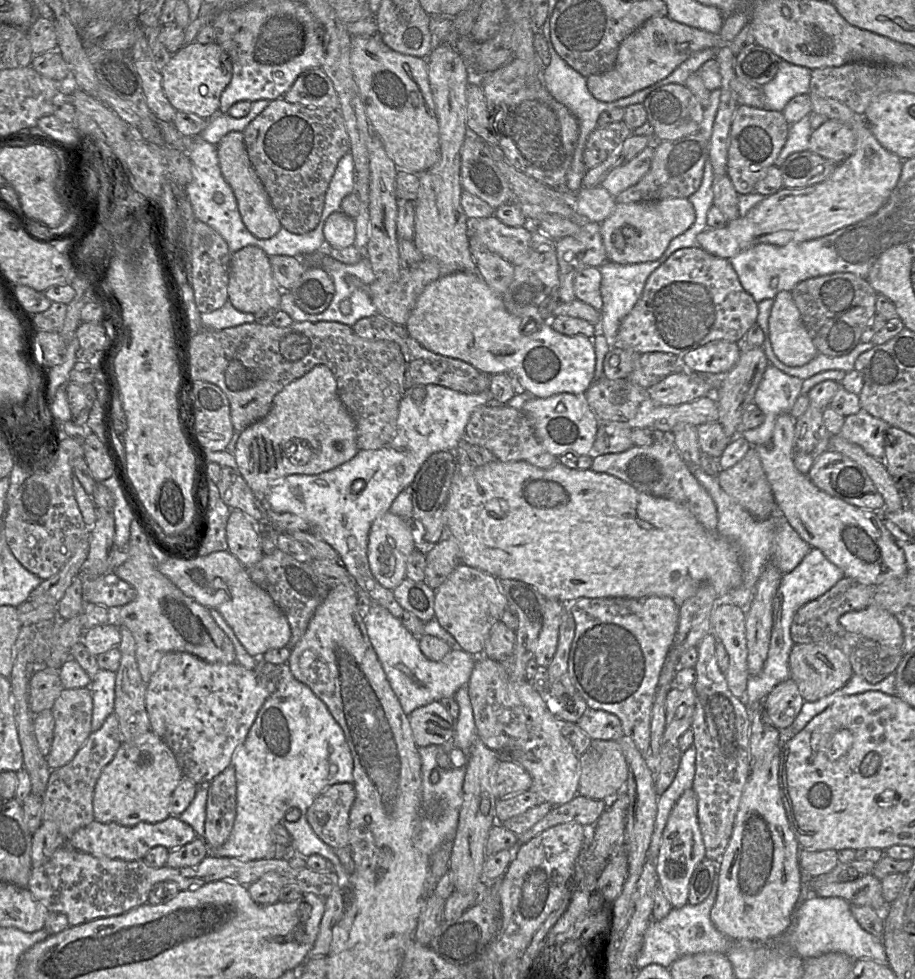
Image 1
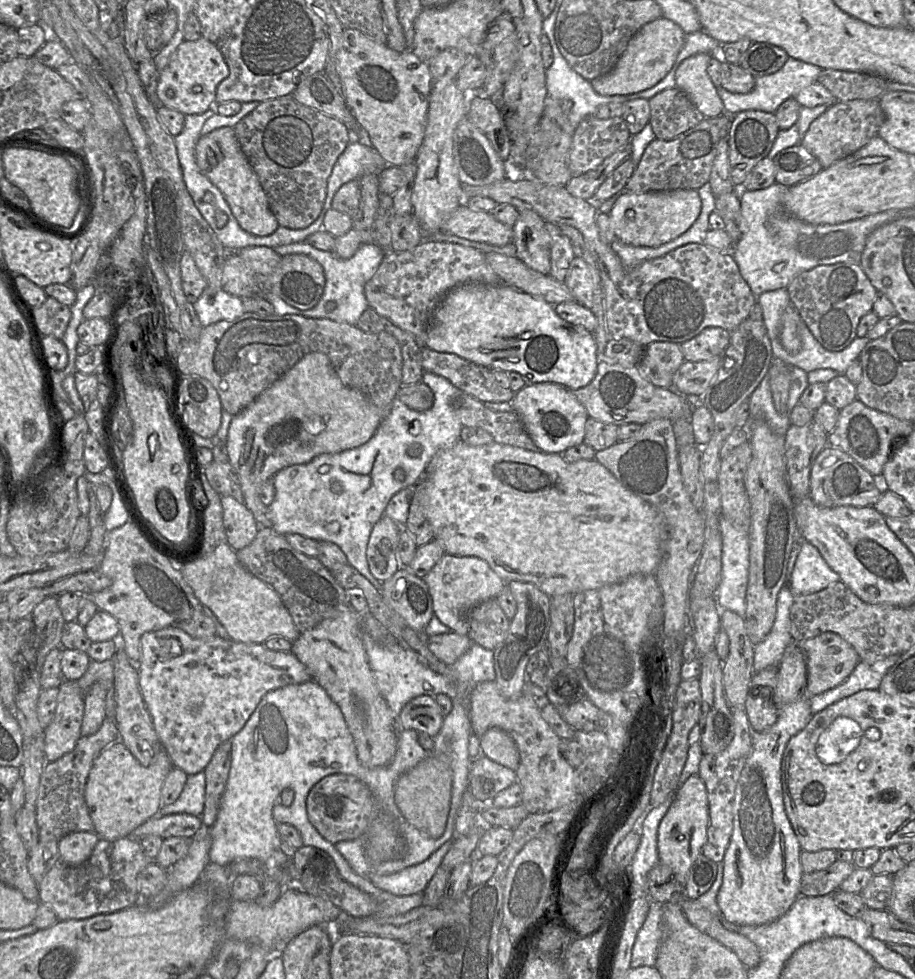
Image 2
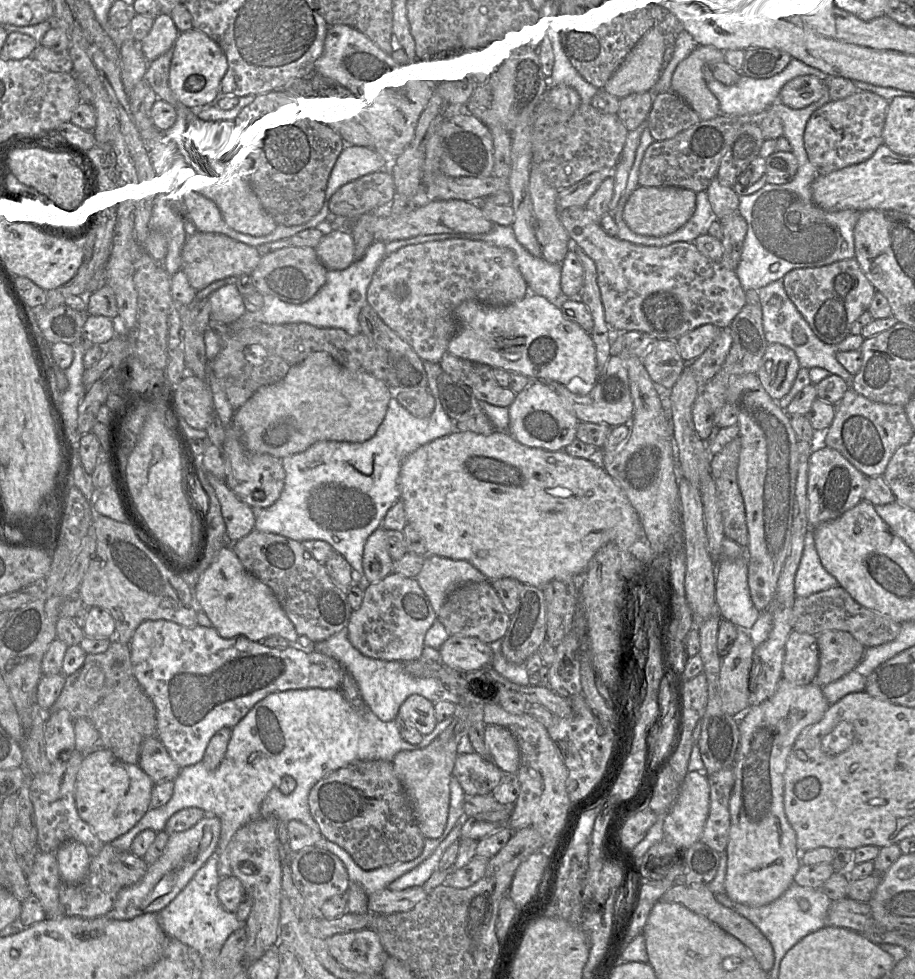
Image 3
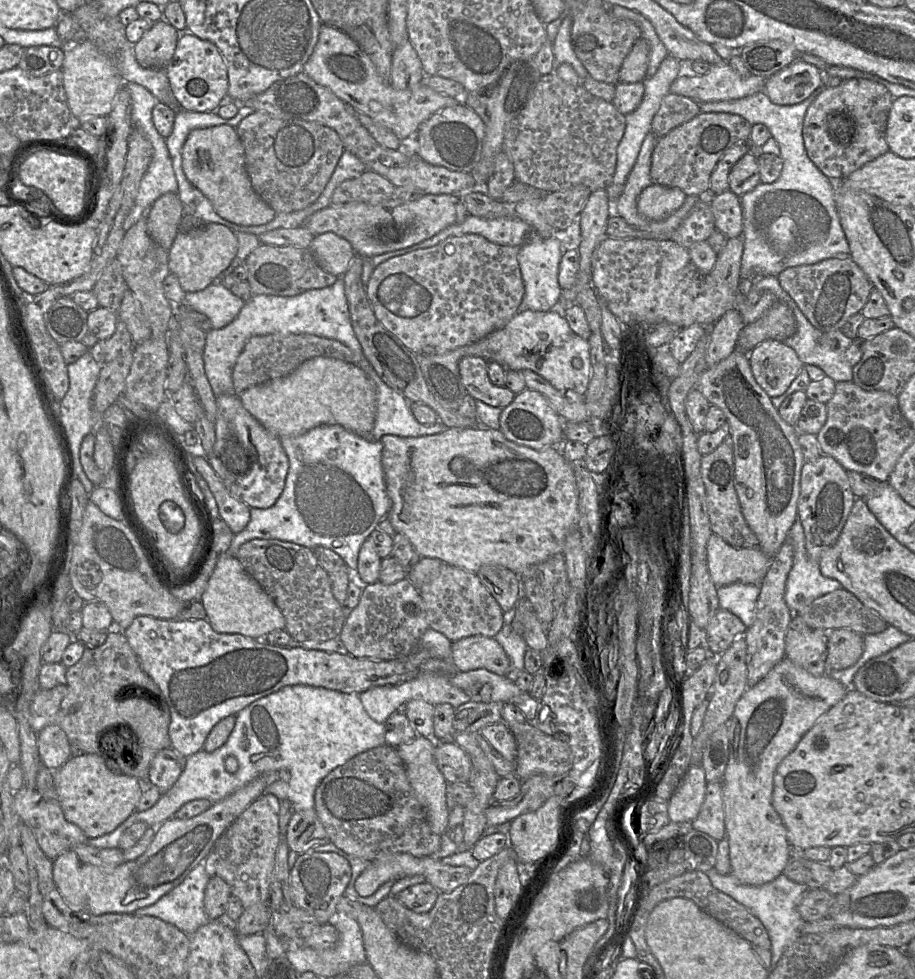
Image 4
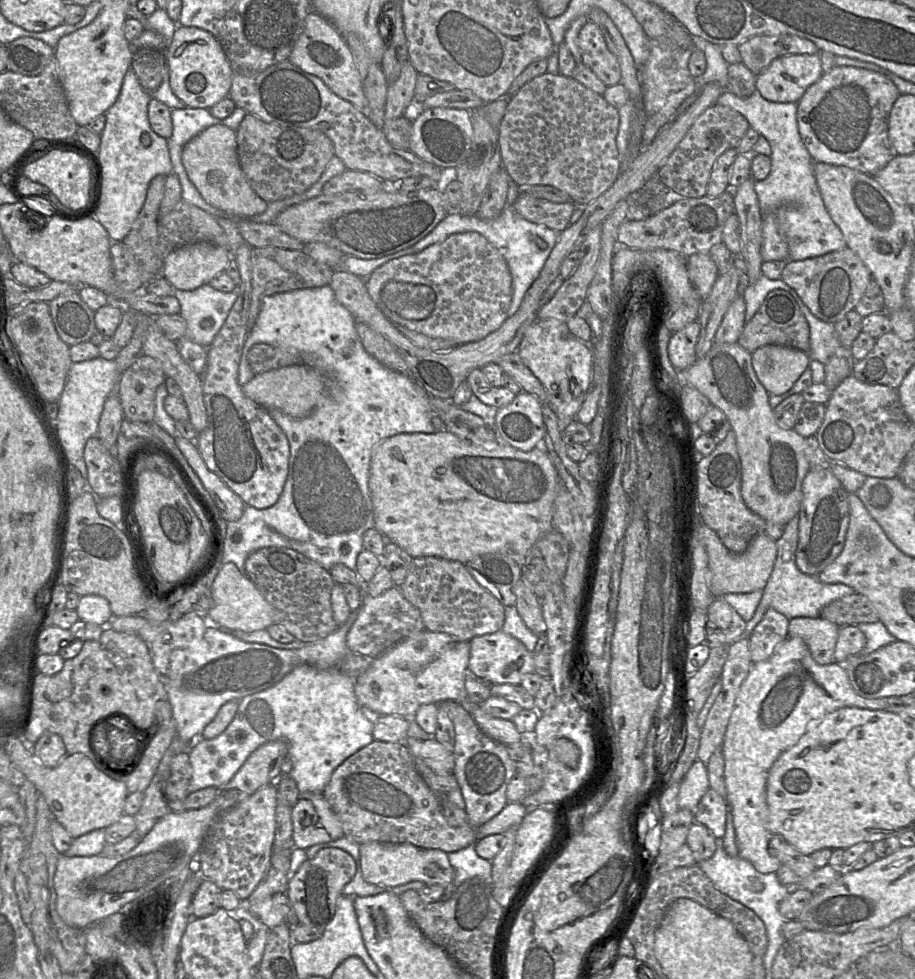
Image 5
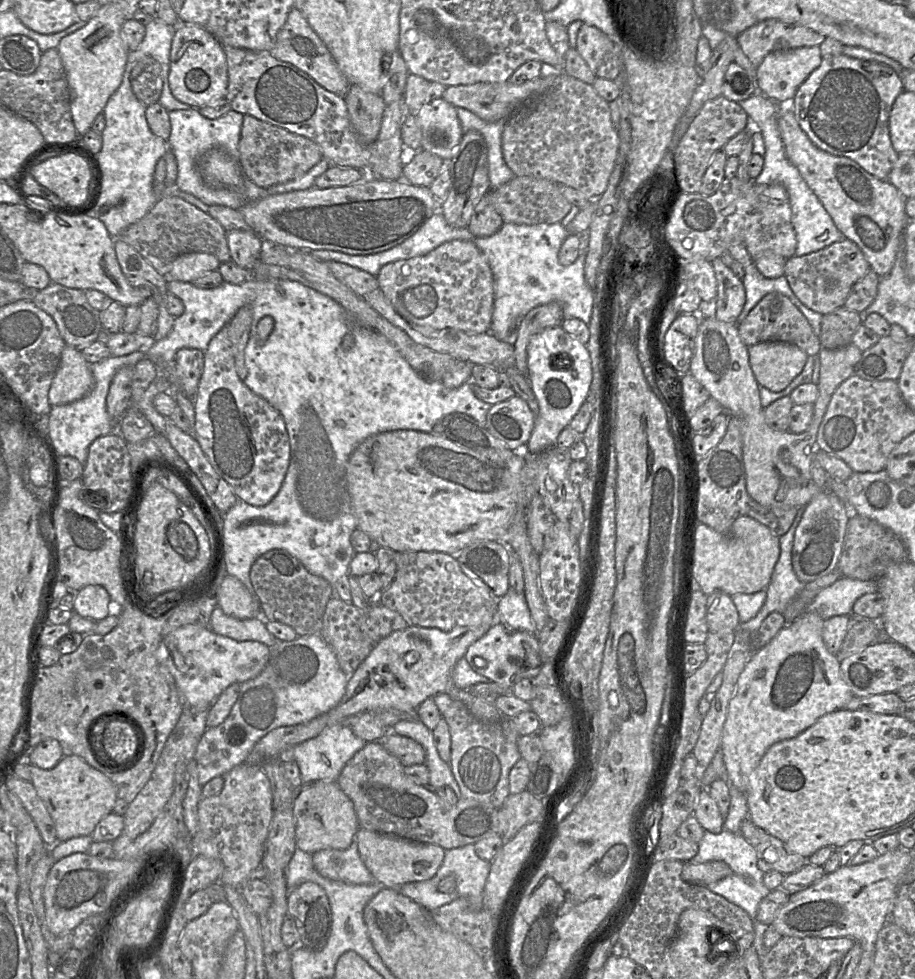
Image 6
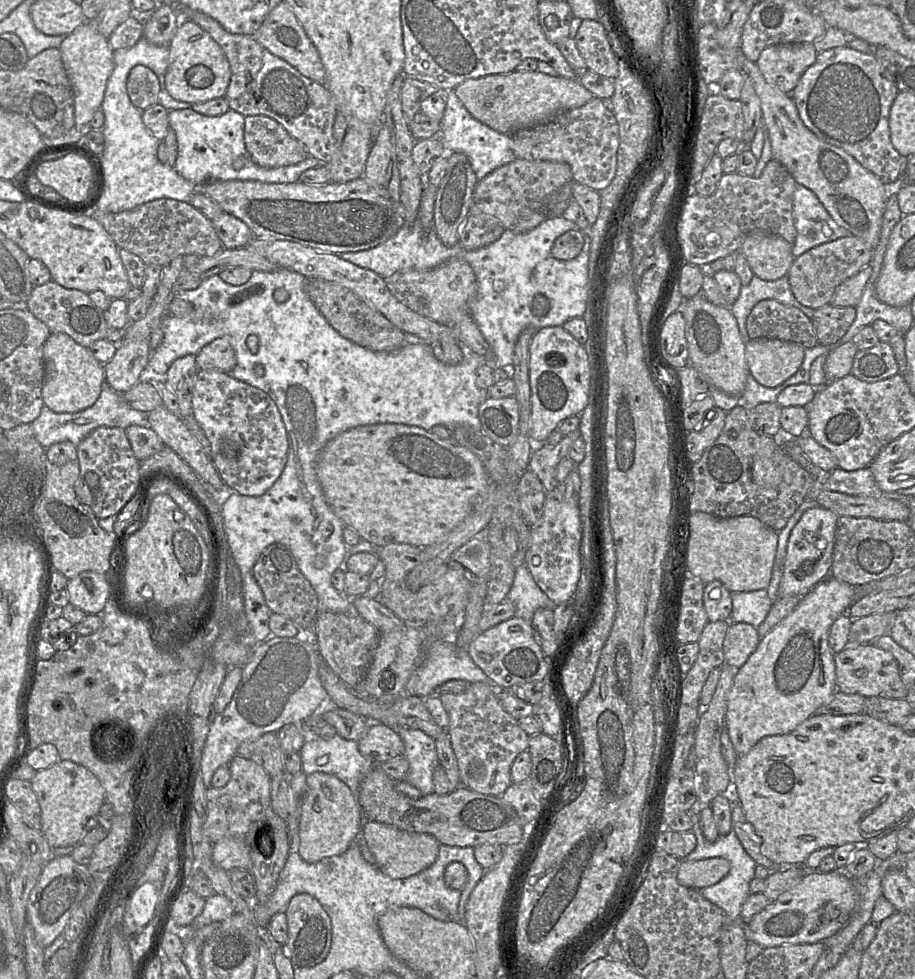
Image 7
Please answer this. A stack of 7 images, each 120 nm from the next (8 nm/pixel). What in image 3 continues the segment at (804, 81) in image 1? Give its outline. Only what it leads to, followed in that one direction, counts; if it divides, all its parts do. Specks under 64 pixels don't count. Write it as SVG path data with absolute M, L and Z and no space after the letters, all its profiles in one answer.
M791 58L790 62L781 72L769 78L754 78L742 74L733 85L725 85L714 79L707 81L707 86L717 98L721 114L736 118L756 117L756 115L764 112L772 104L779 101L779 93L788 81L803 75L816 76L823 82L829 77L817 68L809 66L798 59Z

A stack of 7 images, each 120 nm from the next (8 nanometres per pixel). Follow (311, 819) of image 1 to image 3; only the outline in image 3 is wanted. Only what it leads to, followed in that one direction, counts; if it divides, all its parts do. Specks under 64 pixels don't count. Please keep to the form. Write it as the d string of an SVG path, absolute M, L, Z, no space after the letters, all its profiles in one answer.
M357 761L335 770L314 785L308 802L311 815L319 825L322 836L347 851L363 870L412 861L423 852L425 837L419 829L405 789L394 771L393 762Z

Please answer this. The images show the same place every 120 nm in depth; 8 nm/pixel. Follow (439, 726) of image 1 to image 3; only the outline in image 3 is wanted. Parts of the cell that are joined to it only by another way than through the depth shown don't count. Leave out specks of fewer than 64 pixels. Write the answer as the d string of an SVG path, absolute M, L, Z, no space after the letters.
M411 695L400 706L398 720L412 725L423 736L429 735L438 723L434 705L421 695Z

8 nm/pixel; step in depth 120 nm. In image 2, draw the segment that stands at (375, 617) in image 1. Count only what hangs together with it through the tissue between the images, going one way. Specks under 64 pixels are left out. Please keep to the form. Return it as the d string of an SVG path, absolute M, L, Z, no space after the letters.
M363 632L362 639L379 691L397 720L403 707L415 697L424 695L436 699L438 695L445 694L452 700L461 702L463 698L470 696L479 683L496 679L494 652L475 643L456 663L448 665L444 674L438 674L422 665L412 652L406 651L398 643L382 644Z

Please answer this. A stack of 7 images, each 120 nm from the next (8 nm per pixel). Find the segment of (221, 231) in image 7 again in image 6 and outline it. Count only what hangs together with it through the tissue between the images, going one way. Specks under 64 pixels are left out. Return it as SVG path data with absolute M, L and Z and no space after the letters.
M251 229L228 231L227 242L231 260L239 267L254 269L265 241Z

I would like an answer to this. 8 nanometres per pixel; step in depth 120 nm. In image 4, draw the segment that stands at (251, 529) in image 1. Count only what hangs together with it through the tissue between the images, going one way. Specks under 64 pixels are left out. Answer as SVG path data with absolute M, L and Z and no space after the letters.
M193 456L193 464L207 482L216 500L220 517L234 535L243 531L250 521L250 507L231 495L206 457Z

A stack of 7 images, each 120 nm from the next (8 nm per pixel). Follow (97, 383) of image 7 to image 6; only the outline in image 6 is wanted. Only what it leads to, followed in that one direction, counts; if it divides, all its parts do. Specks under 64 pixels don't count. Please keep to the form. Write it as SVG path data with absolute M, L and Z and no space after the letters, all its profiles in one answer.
M66 345L52 380L48 400L51 406L69 404L86 396L94 387L94 378L81 350Z

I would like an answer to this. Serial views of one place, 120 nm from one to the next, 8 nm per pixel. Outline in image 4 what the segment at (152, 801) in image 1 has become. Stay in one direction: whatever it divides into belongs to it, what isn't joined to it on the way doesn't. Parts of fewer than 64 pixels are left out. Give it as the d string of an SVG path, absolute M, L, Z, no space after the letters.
M96 754L70 757L54 771L54 788L64 816L77 825L88 839L114 831L134 813L144 787L145 781L111 772Z

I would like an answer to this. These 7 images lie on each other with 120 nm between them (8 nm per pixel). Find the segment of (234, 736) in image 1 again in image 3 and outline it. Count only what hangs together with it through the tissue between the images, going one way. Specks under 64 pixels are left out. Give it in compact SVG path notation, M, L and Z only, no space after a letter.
M167 620L142 622L134 631L129 648L134 676L156 709L157 737L180 768L202 762L212 736L223 727L233 728L268 694L308 688L340 690L346 672L336 659L322 653L303 652L290 646L270 648L244 636L224 639L214 627L184 627Z

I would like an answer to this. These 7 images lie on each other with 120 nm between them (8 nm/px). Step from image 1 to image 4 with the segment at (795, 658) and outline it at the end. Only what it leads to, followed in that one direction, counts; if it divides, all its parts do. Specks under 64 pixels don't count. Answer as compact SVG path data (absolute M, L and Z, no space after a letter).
M847 628L825 632L827 632L826 673L853 666L864 651L863 636Z

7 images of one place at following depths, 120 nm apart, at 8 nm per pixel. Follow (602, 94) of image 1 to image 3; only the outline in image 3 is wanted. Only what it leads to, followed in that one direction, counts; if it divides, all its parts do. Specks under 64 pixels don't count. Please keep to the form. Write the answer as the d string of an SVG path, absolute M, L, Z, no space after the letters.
M659 24L649 28L601 88L619 99L651 91L663 70L666 39Z

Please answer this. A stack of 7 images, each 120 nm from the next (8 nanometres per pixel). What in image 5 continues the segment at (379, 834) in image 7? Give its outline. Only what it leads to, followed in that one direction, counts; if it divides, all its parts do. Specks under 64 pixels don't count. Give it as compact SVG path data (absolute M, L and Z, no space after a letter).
M368 842L359 845L363 878L366 882L385 887L395 887L412 881L439 884L453 889L455 870L448 853L438 849L424 849L409 843L393 844Z

